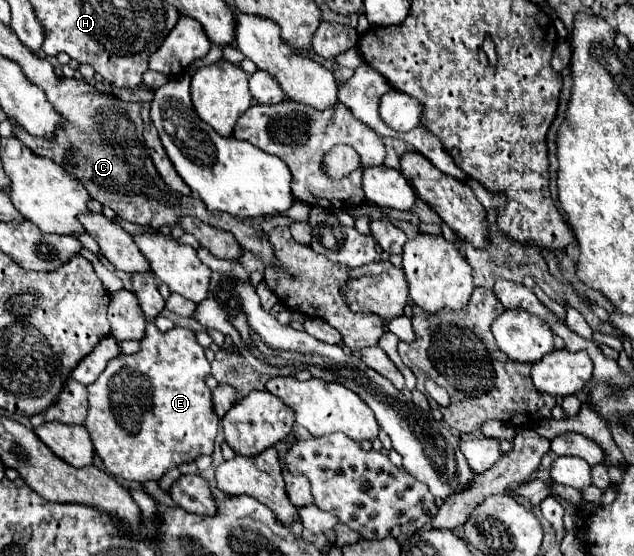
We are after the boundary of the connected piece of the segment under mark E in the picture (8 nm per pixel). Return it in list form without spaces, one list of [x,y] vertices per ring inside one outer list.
[[[149,322],[145,338],[141,340],[141,350],[131,356],[117,356],[113,362],[109,362],[101,378],[87,386],[89,414],[83,426],[89,430],[95,452],[103,460],[107,472],[129,482],[149,482],[159,480],[167,470],[177,468],[179,464],[193,462],[203,454],[211,454],[219,418],[213,412],[211,390],[205,384],[209,374],[211,366],[193,330],[175,326],[169,332],[159,332],[155,324]]]

